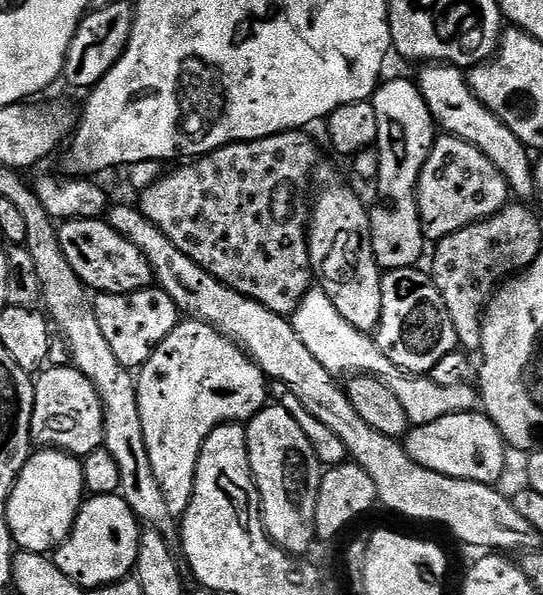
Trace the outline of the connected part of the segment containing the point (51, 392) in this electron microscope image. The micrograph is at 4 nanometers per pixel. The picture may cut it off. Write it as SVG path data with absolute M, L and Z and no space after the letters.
M73 366L46 367L35 380L30 434L34 445L57 448L76 458L103 447L103 403L93 382Z

